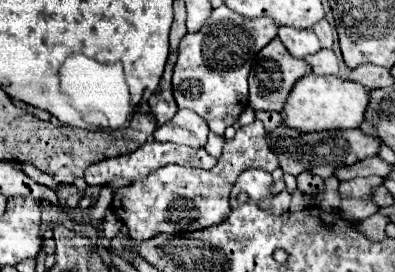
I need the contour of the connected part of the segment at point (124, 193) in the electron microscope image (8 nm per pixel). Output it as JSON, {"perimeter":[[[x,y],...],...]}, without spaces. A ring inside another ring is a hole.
{"perimeter":[[[260,120],[240,126],[236,136],[224,142],[222,156],[212,170],[164,166],[152,172],[148,178],[134,182],[132,186],[116,188],[110,208],[130,228],[130,238],[140,242],[158,234],[176,236],[222,224],[230,216],[228,196],[238,174],[248,168],[262,168],[266,172],[278,168],[278,158],[268,150],[264,136],[266,130]]]}

